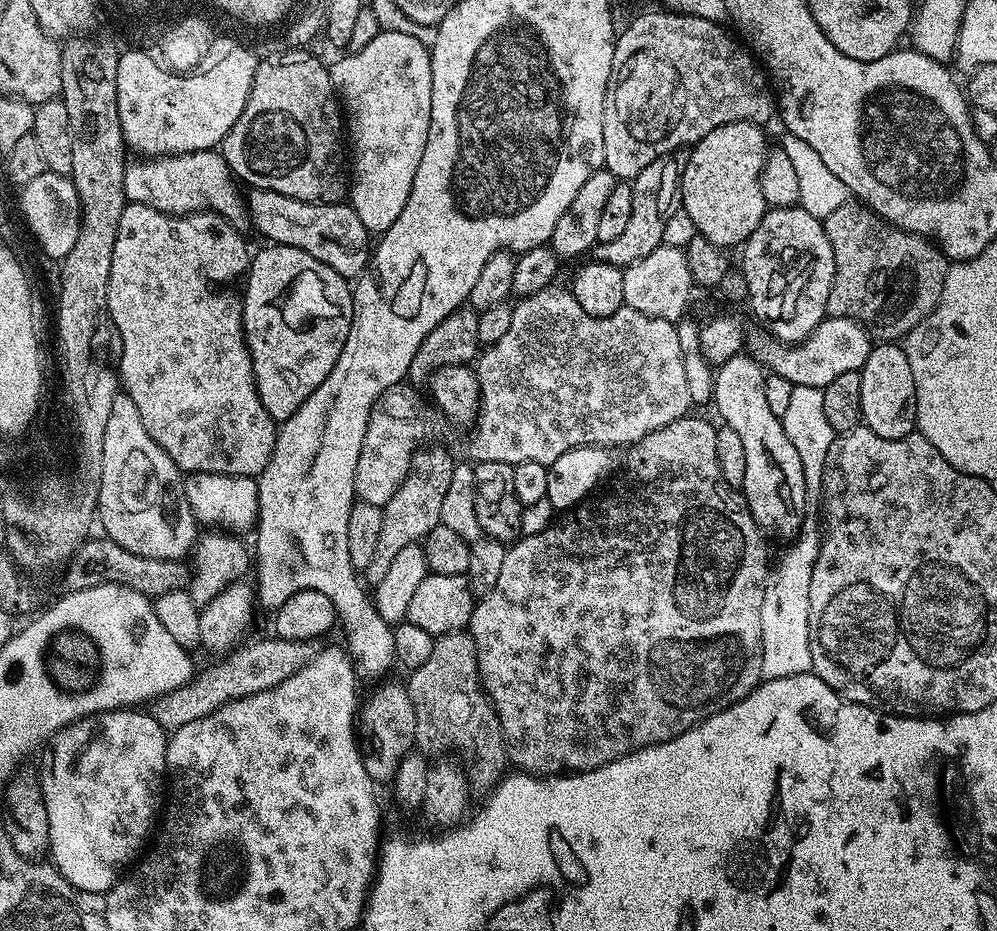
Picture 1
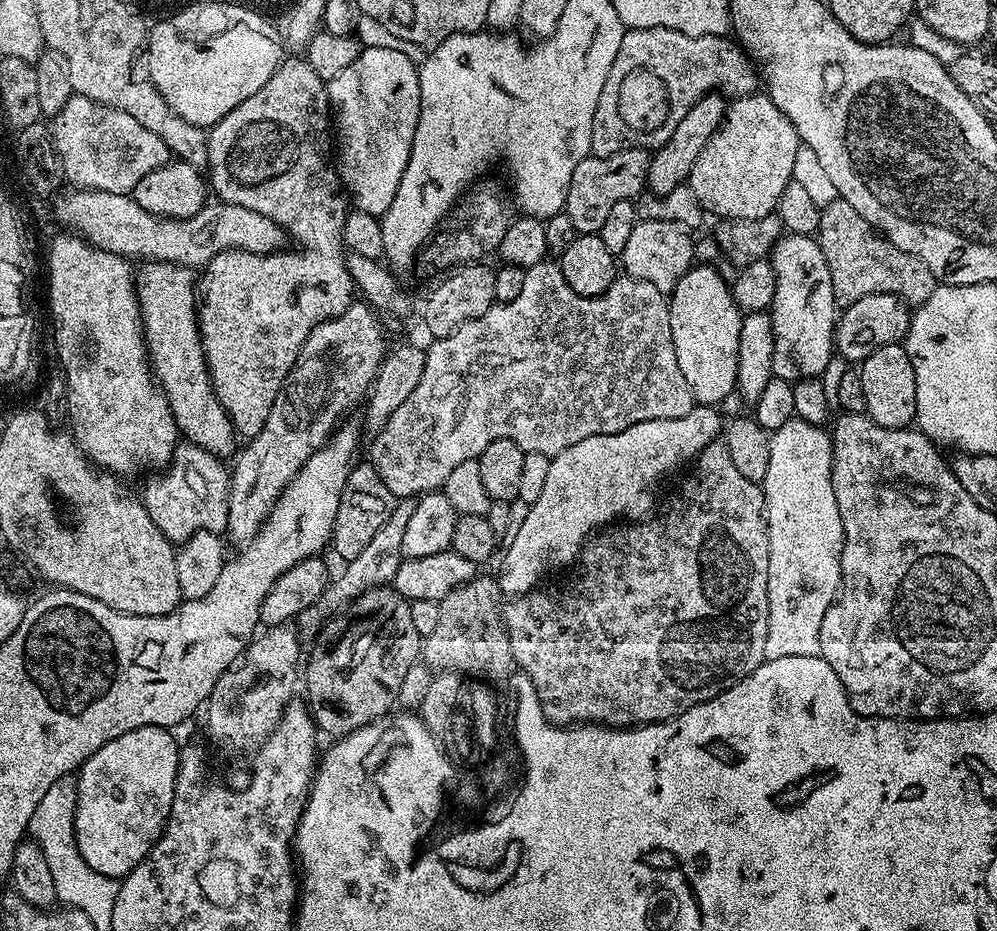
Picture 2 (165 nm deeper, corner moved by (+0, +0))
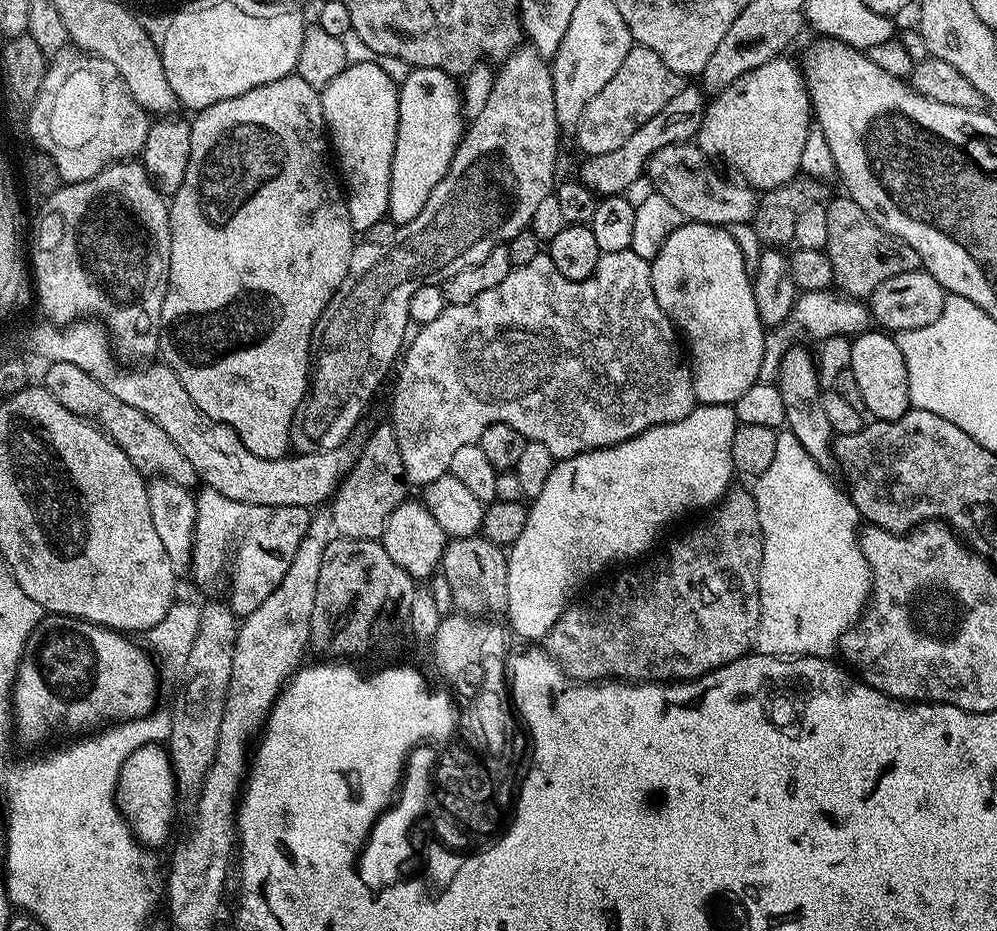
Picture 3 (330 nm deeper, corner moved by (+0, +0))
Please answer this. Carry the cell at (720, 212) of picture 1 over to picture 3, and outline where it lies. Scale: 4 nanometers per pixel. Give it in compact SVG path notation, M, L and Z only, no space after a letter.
M788 58L766 62L742 74L742 78L734 78L726 90L715 93L707 101L700 129L695 134L699 148L707 156L715 158L721 165L729 164L743 183L750 184L757 190L777 188L797 179L806 134L814 127L812 101L808 99L808 86L804 82L803 71L784 59Z

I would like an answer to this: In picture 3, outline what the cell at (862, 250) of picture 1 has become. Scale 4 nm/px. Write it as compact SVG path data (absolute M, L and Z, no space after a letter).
M841 194L840 197L829 199L826 204L826 246L832 269L834 284L846 297L867 298L874 289L882 286L886 278L894 278L898 274L915 272L921 267L918 254L910 250L908 244L903 244L890 234L886 234L874 221L854 202L852 197Z

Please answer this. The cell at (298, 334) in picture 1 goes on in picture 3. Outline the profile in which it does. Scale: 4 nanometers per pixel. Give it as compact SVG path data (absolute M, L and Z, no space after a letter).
M293 74L274 82L266 82L262 86L254 86L246 90L246 94L214 102L214 106L199 109L195 116L196 120L191 121L190 130L190 162L186 166L182 186L171 193L168 205L170 274L160 311L158 356L174 370L174 374L178 374L178 378L182 378L182 386L186 386L186 394L190 394L190 402L194 402L194 406L202 410L202 414L225 424L227 428L233 428L250 454L258 454L258 458L283 460L290 452L292 419L308 390L312 331L318 318L326 310L330 298L336 293L338 286L342 286L354 247L348 202L330 163L330 142L324 126L320 92L314 86L302 82L300 76Z

